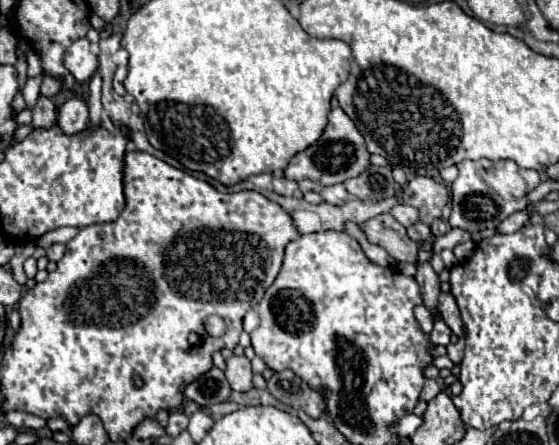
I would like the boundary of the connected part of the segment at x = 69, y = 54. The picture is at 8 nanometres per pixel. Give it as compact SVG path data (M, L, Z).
M86 38L74 40L72 46L66 50L64 64L70 70L70 74L76 78L76 82L86 82L92 78L92 74L98 68L98 58L90 50L90 42Z

